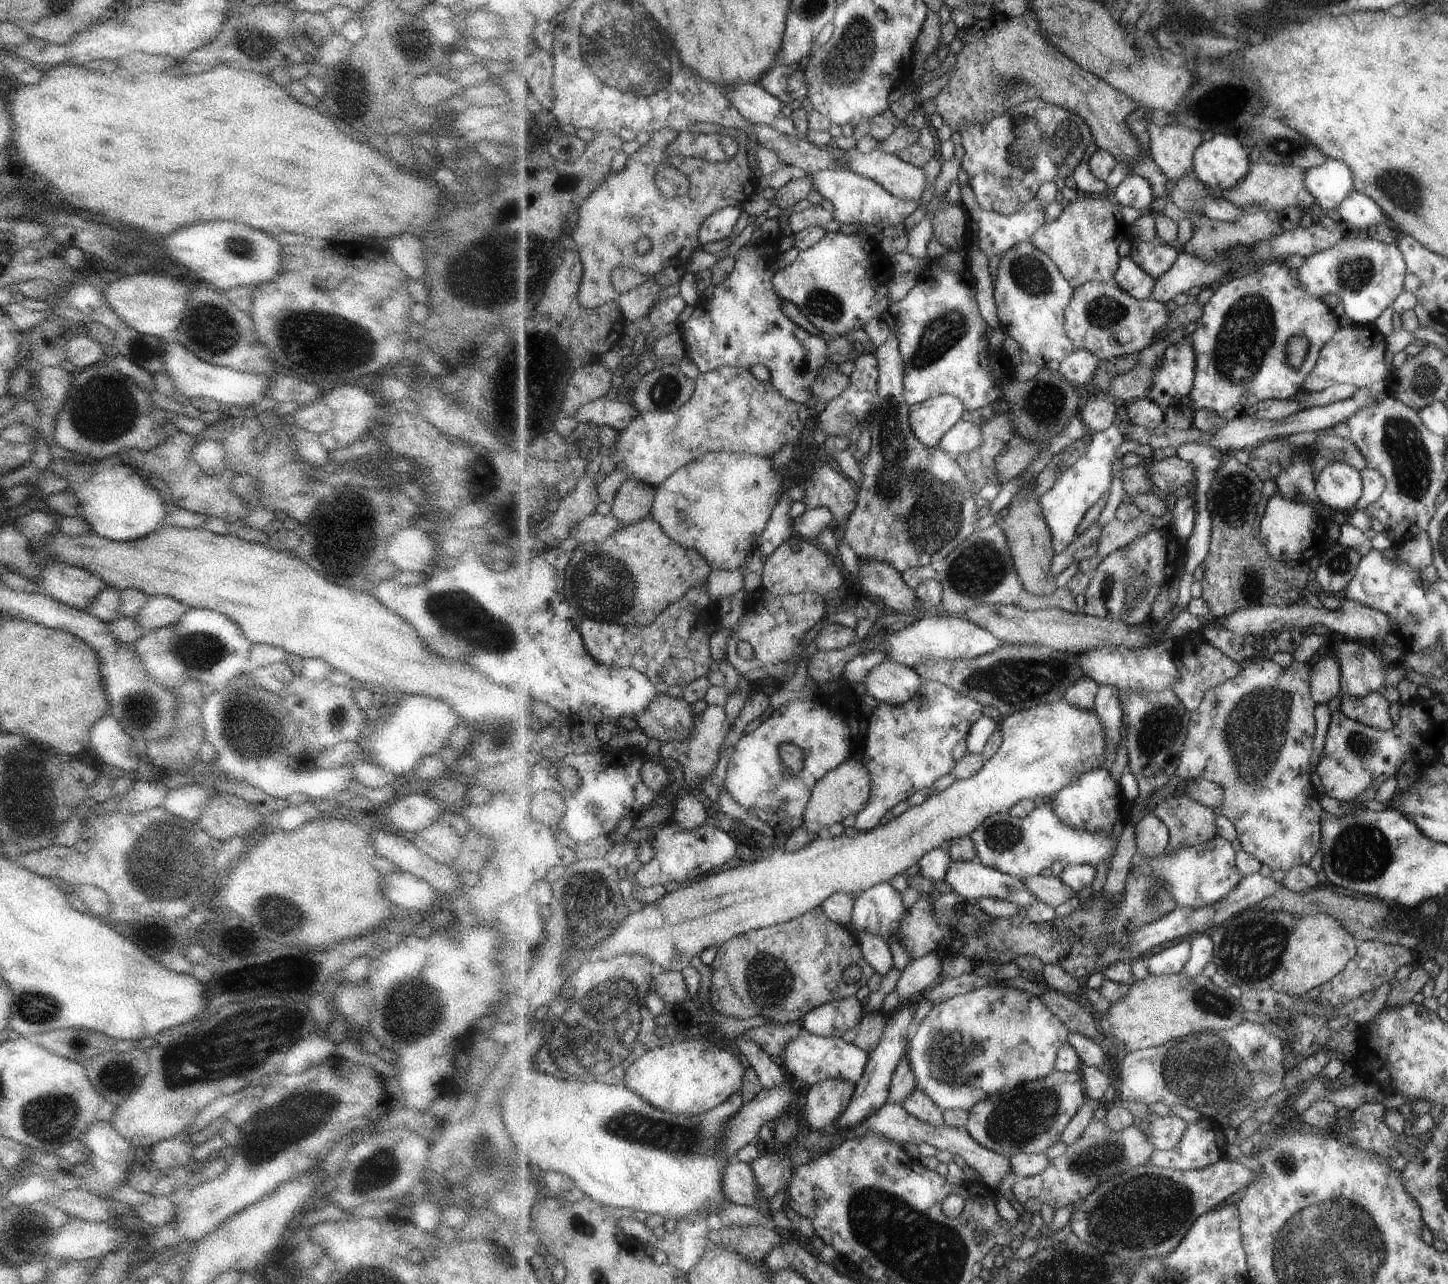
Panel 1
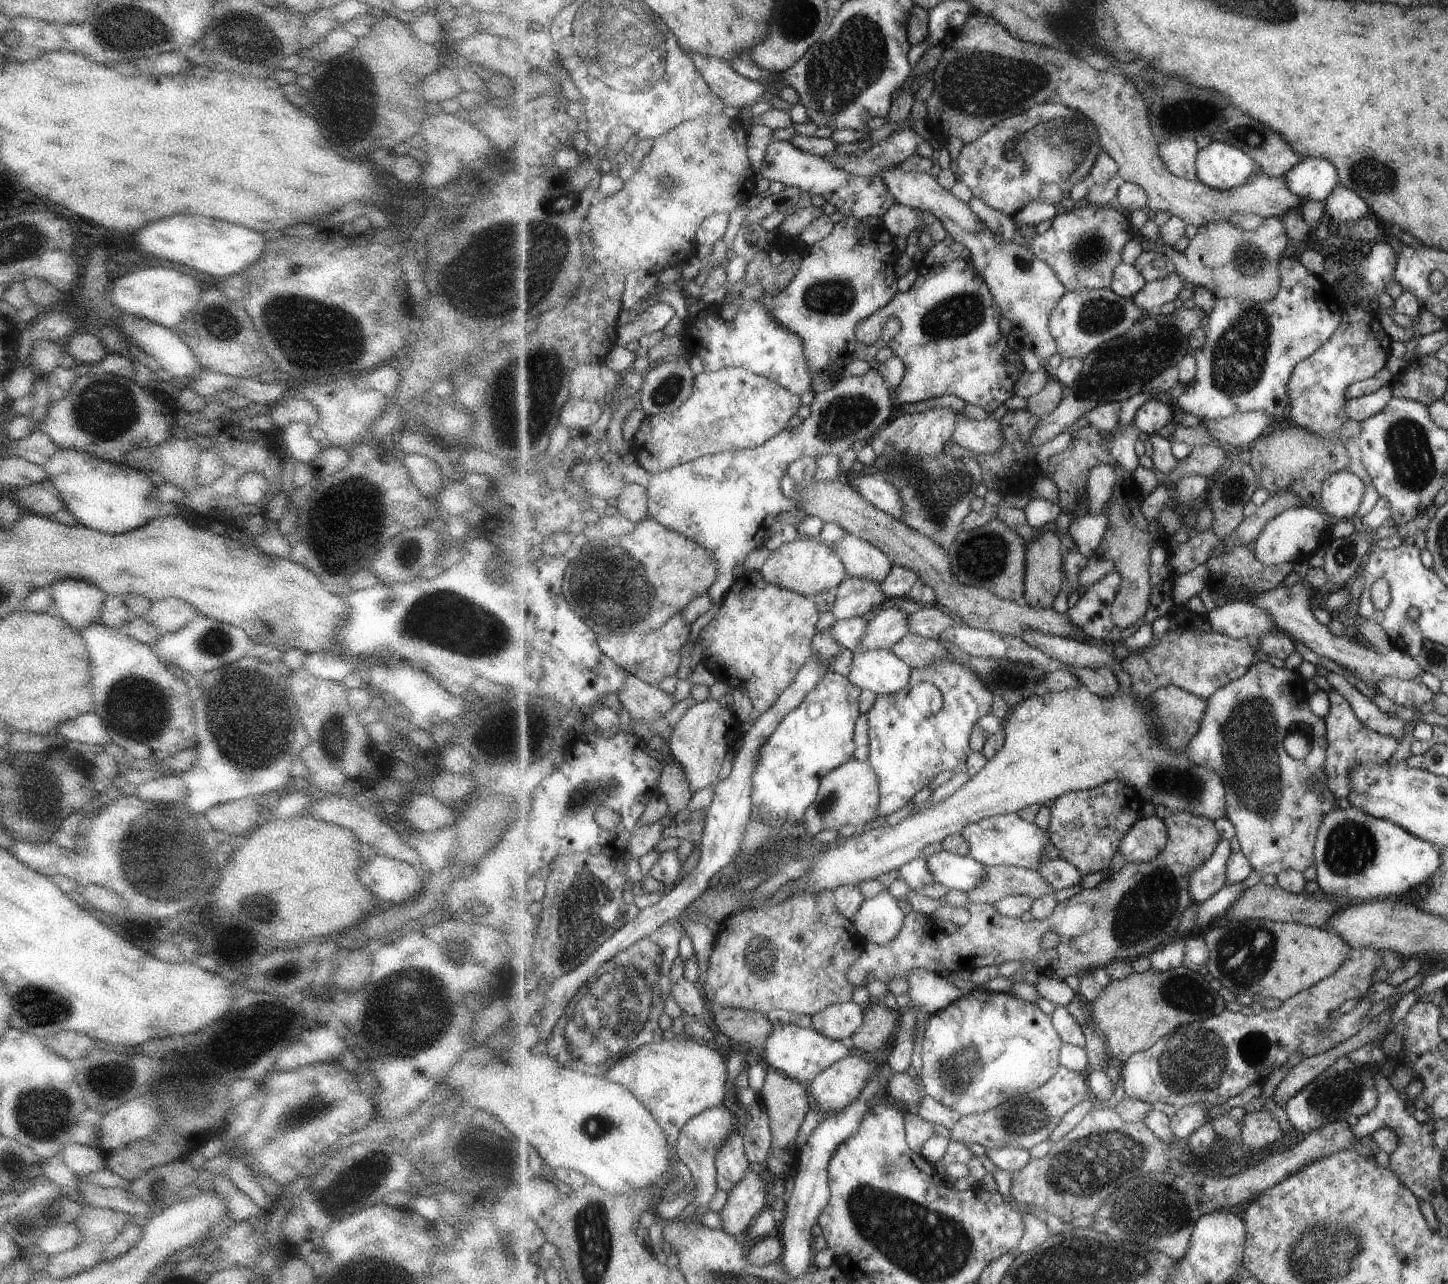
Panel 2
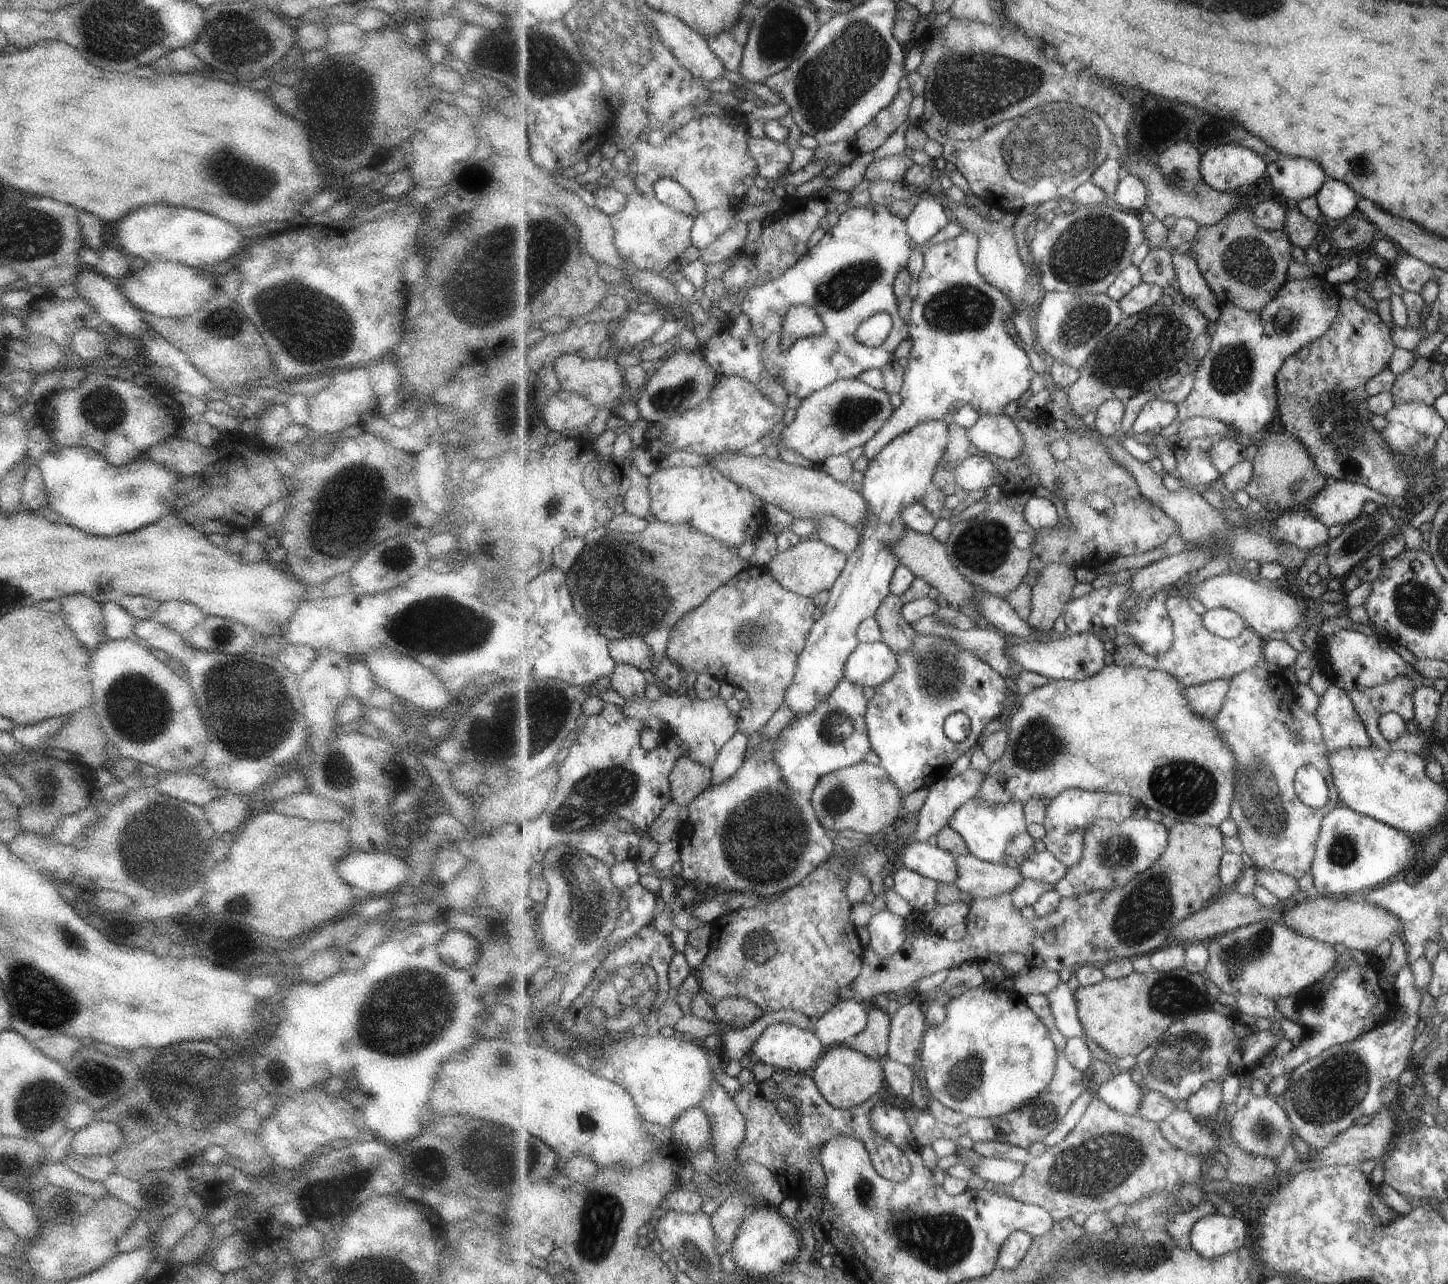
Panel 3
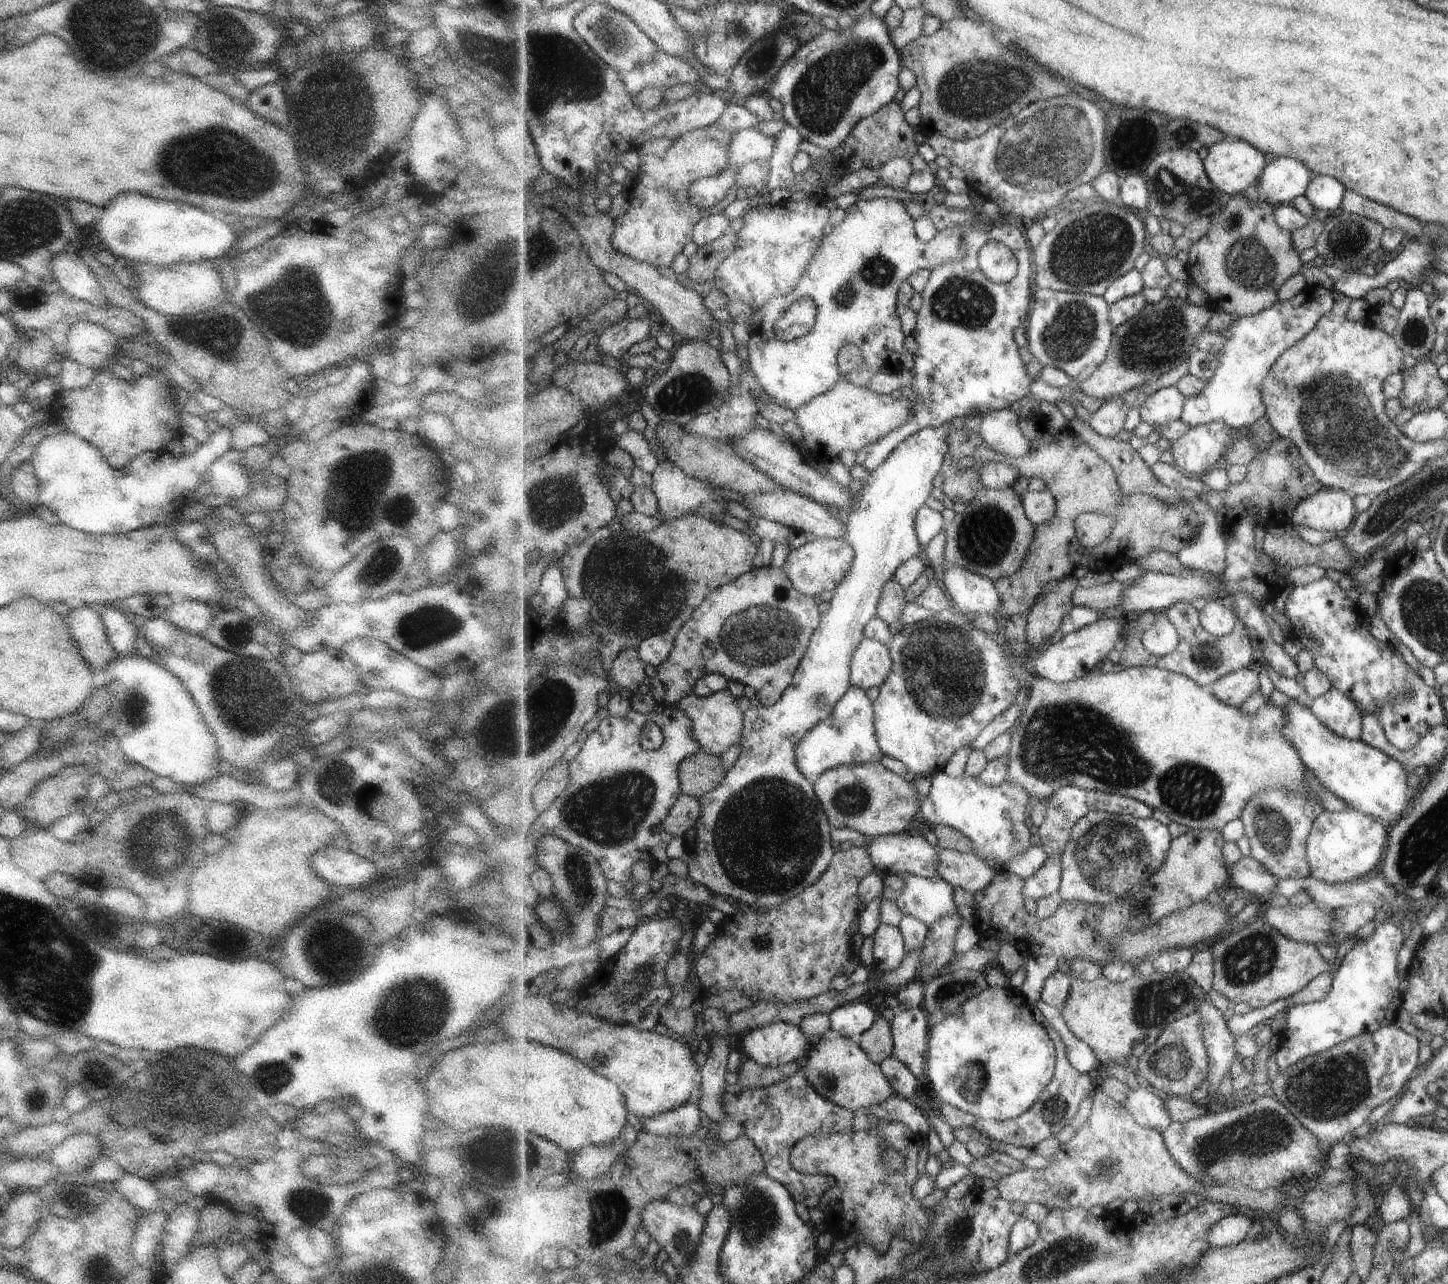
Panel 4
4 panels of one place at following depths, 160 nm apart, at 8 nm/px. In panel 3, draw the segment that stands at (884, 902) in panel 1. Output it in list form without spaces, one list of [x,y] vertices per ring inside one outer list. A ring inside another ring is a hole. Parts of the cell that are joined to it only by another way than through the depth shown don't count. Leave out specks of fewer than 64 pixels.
[[[889,909],[875,913],[866,929],[871,936],[869,946],[881,957],[894,955],[906,944],[906,920],[893,914]]]

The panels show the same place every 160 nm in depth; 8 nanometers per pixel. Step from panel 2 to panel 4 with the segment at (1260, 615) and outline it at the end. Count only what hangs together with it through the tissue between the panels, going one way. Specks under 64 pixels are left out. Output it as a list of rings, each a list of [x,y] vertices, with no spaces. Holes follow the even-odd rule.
[[[1227,600],[1207,601],[1200,610],[1201,624],[1214,635],[1228,635],[1239,622],[1238,616]]]

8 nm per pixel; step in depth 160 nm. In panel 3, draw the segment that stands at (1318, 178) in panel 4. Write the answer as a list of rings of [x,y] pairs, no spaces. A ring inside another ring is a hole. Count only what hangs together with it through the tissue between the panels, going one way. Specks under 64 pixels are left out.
[[[1327,179],[1316,197],[1323,216],[1340,221],[1357,209],[1359,196],[1346,182]]]

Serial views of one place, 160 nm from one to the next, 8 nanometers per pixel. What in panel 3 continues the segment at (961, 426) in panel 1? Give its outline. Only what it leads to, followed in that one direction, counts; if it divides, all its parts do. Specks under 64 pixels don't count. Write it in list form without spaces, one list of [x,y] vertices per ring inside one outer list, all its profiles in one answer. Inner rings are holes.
[[[1007,414],[983,415],[968,430],[971,442],[984,453],[1004,459],[1016,459],[1025,448],[1025,441],[1014,417]]]

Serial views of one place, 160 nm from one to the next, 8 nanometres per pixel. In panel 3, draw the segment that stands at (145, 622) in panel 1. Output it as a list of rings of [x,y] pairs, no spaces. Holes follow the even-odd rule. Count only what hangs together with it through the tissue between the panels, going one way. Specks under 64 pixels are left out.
[[[167,599],[160,603],[153,619],[184,636],[195,627],[203,624],[205,617],[198,606]]]

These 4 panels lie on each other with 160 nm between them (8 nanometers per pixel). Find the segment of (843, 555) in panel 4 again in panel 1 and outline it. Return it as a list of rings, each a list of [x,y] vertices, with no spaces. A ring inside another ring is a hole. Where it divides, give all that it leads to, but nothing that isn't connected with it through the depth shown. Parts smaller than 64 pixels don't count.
[[[798,534],[791,536],[784,544],[781,544],[773,554],[765,558],[763,568],[763,589],[771,592],[773,596],[789,596],[789,594],[802,594],[815,592],[821,595],[834,595],[843,584],[843,572],[837,566],[837,562],[827,556],[827,552],[819,550],[819,545]]]

